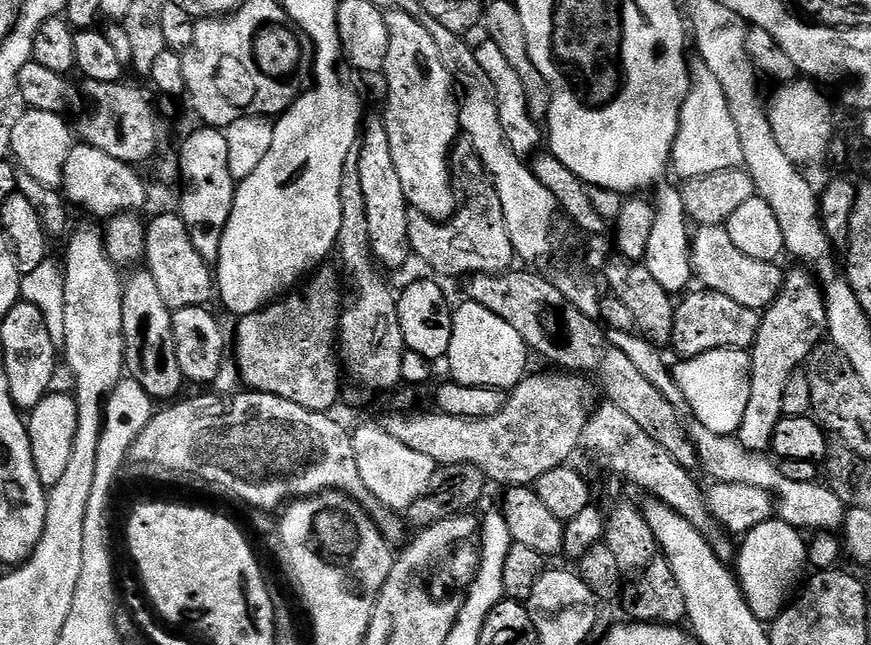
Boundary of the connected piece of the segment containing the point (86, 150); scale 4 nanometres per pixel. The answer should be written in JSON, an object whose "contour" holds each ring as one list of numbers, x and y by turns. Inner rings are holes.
{"contour":[[83,142,77,143,70,150,70,158,64,167,64,182,62,185,63,195,69,205,80,208,89,208,96,216,111,218,121,214,132,214,148,200,148,188,144,185,144,180,139,176,137,169,126,162,118,162,118,158,110,158,110,154,105,154,102,150,94,150,94,146]]}

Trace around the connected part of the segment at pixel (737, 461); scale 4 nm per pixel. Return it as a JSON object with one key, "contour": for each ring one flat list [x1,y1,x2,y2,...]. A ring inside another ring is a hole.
{"contour":[[695,422,687,425,688,436,696,447,699,467,705,468,713,481,722,484,745,484,756,486,774,494,776,516,790,526,801,530,836,530,843,525,846,506,834,494,827,483,790,482,782,478,779,467,767,455,746,450,736,436,723,436,706,430,706,426]]}

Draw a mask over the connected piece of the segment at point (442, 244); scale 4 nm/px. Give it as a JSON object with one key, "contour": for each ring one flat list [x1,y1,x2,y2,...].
{"contour":[[463,138,455,141,450,152,452,179,458,185,462,203,450,220,431,220,426,214,409,211,408,229,410,246,415,259,425,260,436,272,444,276,467,278,478,274,507,272,517,263,518,257,506,231,506,218,502,218,502,202,494,190,488,171,482,166,470,141]]}

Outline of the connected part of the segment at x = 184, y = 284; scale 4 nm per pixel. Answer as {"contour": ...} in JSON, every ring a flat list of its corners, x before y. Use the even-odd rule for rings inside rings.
{"contour":[[175,211,164,212,146,224,146,250,144,251,146,271,154,274,154,286,158,286,158,294,162,294,162,302,170,309,203,308,211,305,218,289,213,269,194,250,194,242,190,242,190,234,184,225,184,219]]}

